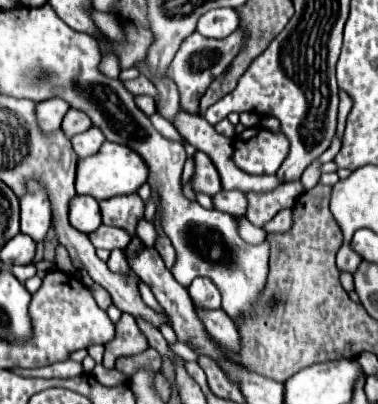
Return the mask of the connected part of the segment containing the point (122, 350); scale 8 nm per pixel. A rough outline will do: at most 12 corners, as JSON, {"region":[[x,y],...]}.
{"region":[[122,314],[106,344],[106,368],[148,348],[134,316]]}

